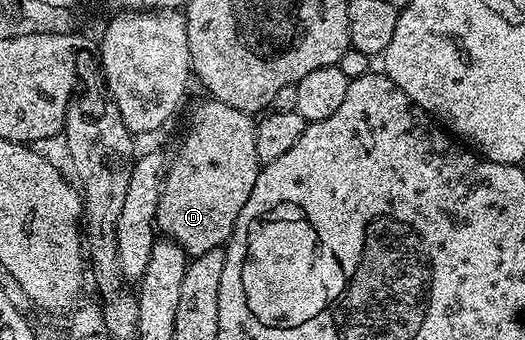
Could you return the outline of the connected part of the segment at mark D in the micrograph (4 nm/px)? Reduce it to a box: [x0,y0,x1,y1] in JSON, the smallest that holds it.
[156,97,258,257]

